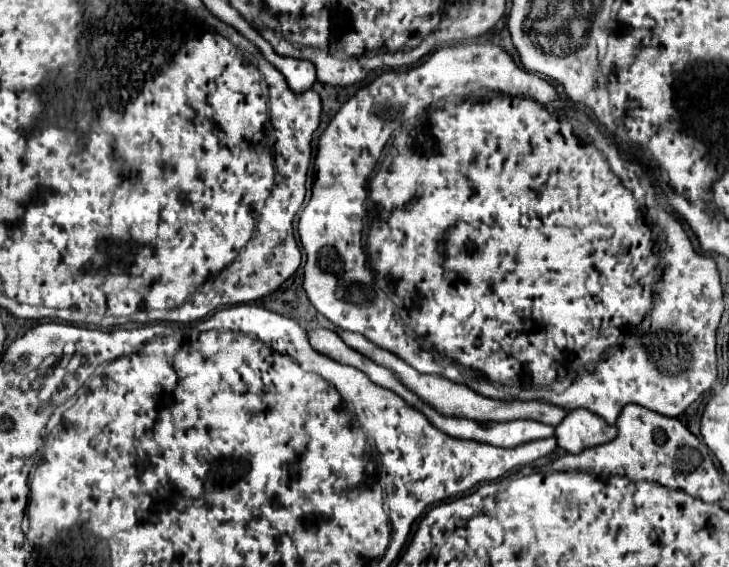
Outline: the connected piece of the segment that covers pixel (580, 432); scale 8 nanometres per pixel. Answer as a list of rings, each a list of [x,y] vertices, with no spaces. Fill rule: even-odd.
[[[582,409],[568,411],[566,419],[556,425],[556,441],[568,453],[582,453],[584,449],[604,445],[616,437],[616,425],[602,423],[598,415]]]

